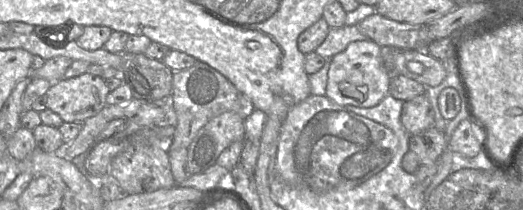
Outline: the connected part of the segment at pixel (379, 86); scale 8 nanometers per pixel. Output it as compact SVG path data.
M371 40L351 42L344 51L330 59L325 96L340 106L372 108L387 94L391 76L381 55L381 47Z

